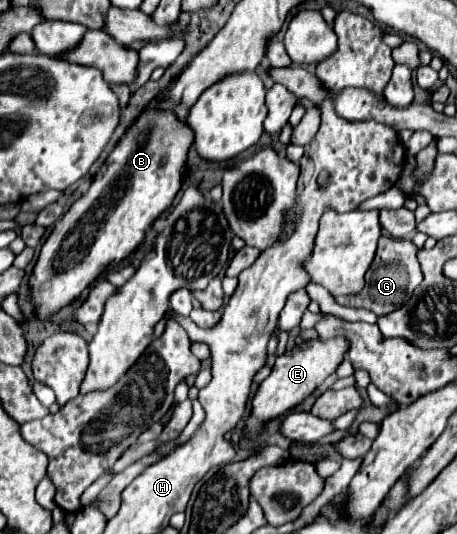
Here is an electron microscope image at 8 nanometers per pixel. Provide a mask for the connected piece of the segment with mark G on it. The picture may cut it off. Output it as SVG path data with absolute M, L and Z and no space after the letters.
M386 233L380 237L378 243L378 251L376 251L376 259L372 263L372 267L366 273L366 287L356 293L356 295L348 295L348 297L336 297L336 301L344 307L364 307L368 311L374 311L376 315L388 315L396 309L400 309L408 299L410 299L410 291L408 291L408 283L410 277L414 279L414 287L420 285L420 281L424 279L422 271L420 271L420 263L416 259L418 255L418 247L412 241L406 239L392 239Z

